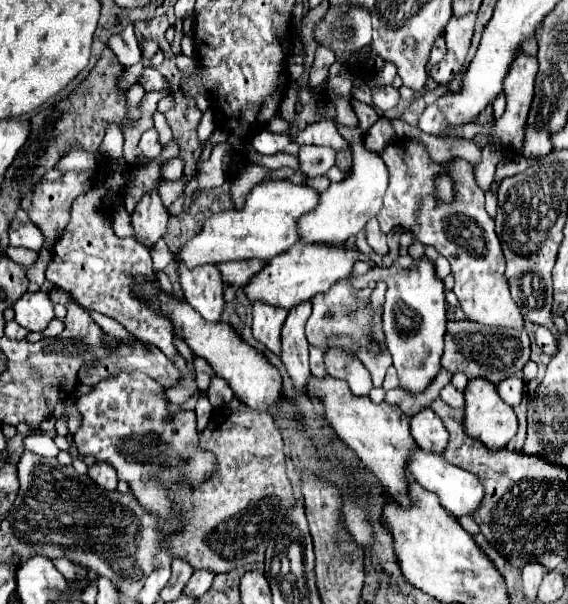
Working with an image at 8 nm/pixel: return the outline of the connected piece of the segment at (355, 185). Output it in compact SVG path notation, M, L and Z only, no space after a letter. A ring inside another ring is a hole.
M338 126L338 132L348 138L354 164L350 170L350 176L338 184L330 184L328 190L320 196L320 206L316 210L304 214L298 222L298 230L302 240L306 242L330 242L330 244L342 244L348 238L356 236L370 218L374 218L376 212L382 208L382 198L388 188L388 168L380 154L370 152L362 146L362 130L360 128L344 128Z

